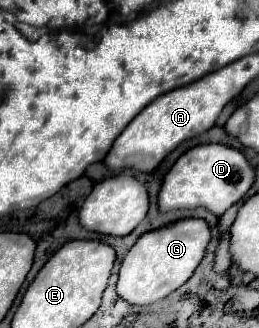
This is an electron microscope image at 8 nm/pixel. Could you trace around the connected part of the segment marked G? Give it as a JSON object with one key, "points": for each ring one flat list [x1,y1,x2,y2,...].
{"points":[[181,219,165,229,141,235,121,263,117,281,119,297,131,305,149,305,165,299,193,275,205,255,209,239,211,233,203,219]]}

